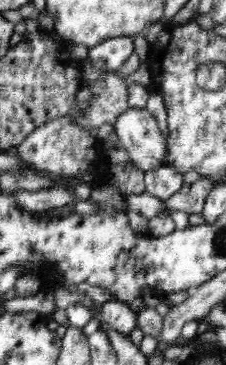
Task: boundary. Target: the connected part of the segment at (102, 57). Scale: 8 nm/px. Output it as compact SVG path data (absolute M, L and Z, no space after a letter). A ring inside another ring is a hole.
M134 36L108 39L89 49L88 59L100 70L117 71L134 53Z

